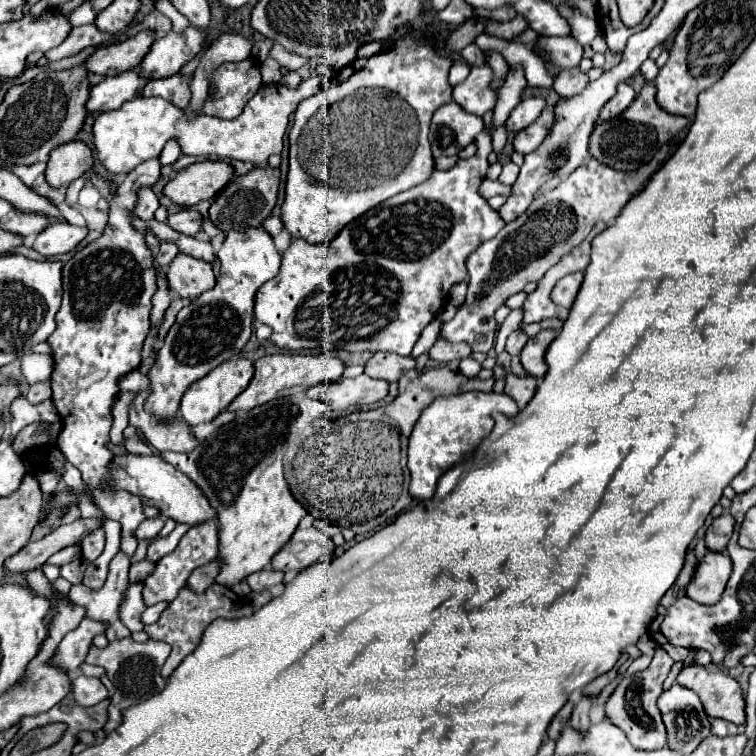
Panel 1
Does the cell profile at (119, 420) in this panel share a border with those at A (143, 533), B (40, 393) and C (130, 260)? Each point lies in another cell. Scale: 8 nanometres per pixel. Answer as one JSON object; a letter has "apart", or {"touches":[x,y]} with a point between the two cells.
{"A":"apart","B":"apart","C":{"touches":[112,416]}}

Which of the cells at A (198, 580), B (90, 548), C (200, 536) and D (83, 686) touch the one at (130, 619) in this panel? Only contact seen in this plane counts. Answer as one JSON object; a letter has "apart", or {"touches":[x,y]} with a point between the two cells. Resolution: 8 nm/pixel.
{"A":"apart","B":"apart","C":{"touches":[143,597]},"D":"apart"}

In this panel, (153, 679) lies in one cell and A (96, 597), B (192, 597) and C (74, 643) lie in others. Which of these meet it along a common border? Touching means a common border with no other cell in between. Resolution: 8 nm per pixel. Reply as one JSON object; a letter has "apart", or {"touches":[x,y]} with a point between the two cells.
{"A":{"touches":[120,638]},"B":{"touches":[166,658]},"C":{"touches":[86,652]}}

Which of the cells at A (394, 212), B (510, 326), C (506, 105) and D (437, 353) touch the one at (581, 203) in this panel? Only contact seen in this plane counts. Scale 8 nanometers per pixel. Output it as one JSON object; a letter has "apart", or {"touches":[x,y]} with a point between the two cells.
{"A":{"touches":[476,248]},"B":{"touches":[495,336]},"C":"apart","D":{"touches":[457,342]}}

